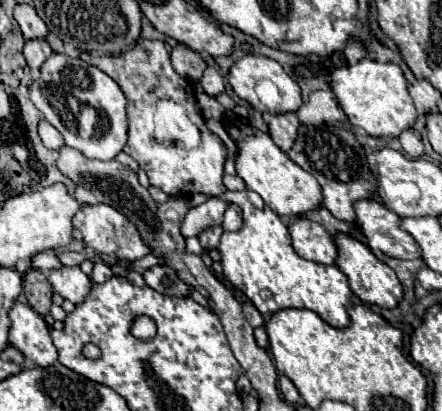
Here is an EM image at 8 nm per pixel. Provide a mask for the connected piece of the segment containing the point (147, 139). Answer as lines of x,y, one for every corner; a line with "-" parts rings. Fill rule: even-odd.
160,40
150,42
150,52
146,50
146,52
120,52
118,56
112,54
88,56
88,62
92,62
102,72
106,72
124,90
128,98
128,106
126,106
128,142
124,146
124,152
130,154
140,164
140,168
148,174
152,186
160,188
168,196
186,196
194,192
220,196
226,192
222,184
226,146
216,134
208,130
206,120
198,112
192,84
172,68
170,52
164,48
164,42
-
162,96
170,96
188,108
190,118
196,122
196,126
202,132
200,146
186,148
178,140
160,140
154,136
154,110
156,110
156,100

